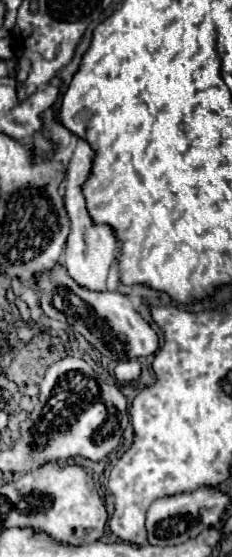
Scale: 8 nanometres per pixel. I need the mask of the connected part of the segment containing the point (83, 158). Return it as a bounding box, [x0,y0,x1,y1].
[65,141,115,291]

